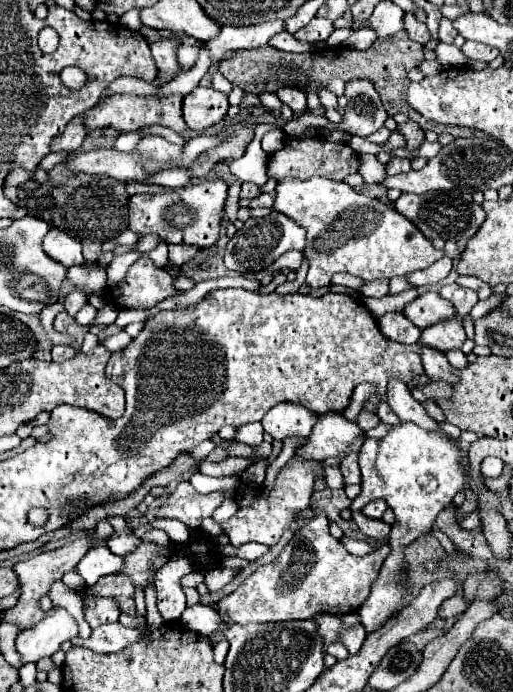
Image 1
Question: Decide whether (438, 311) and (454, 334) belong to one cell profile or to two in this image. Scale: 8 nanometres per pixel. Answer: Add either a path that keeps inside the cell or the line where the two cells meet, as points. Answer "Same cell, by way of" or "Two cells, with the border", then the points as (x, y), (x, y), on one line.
Two cells, with the border (421, 331), (428, 329), (430, 326), (434, 326), (434, 324), (450, 321), (457, 315)

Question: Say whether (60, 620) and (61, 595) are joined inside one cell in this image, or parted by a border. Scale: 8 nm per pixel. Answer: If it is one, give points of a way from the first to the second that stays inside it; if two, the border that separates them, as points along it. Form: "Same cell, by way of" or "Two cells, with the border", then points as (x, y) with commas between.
Two cells, with the border (54, 608), (63, 608), (64, 610), (67, 610), (70, 613), (70, 616), (74, 618), (74, 620), (77, 622), (77, 625), (79, 626), (78, 637)

